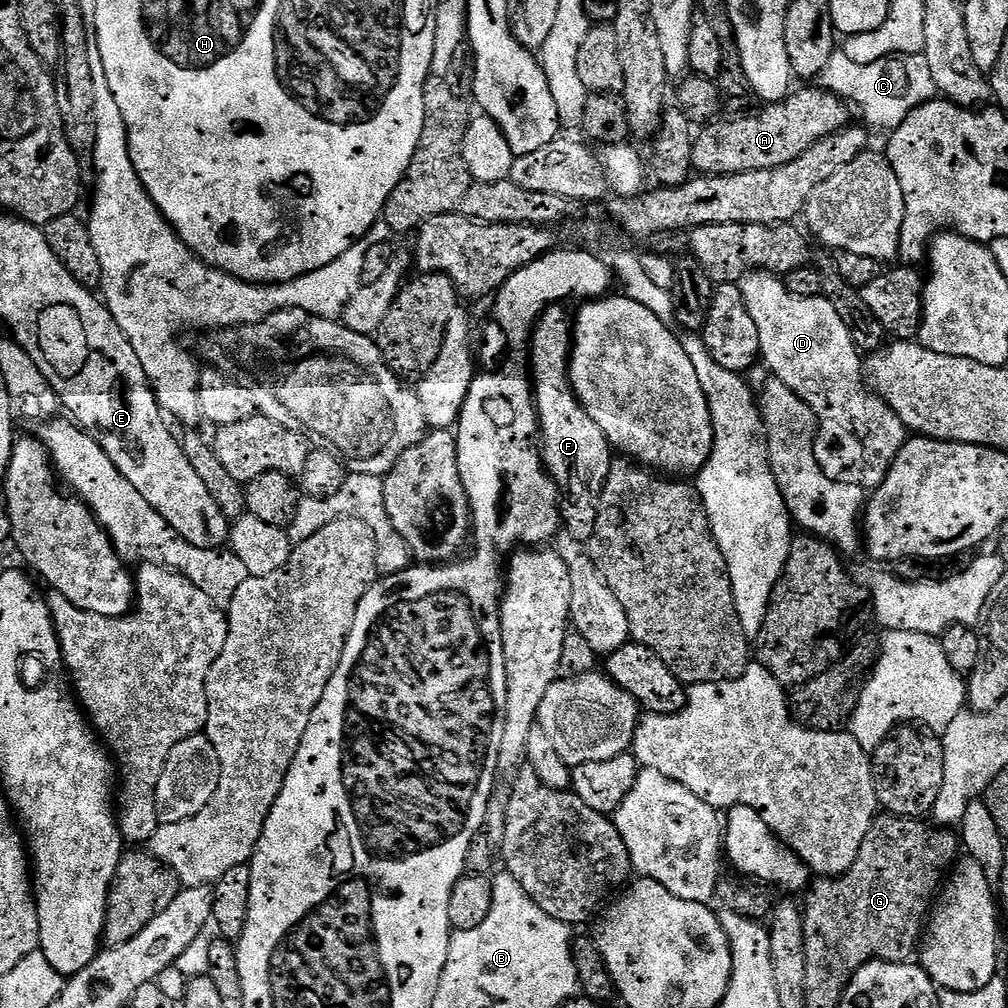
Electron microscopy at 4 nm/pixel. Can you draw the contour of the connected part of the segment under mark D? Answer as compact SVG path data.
M757 270L744 277L740 289L746 302L746 310L750 310L750 318L754 318L754 326L758 326L758 342L763 367L775 379L786 382L806 406L816 415L816 445L814 454L820 469L831 480L842 484L853 484L865 490L875 489L883 482L888 467L904 448L910 433L905 428L902 418L894 414L894 410L882 397L876 395L866 379L866 364L860 360L860 352L856 349L857 337L847 328L834 307L822 295L814 298L798 298L786 290L783 279L779 275Z

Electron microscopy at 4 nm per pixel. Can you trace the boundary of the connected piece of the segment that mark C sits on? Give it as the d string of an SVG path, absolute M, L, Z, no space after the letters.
M838 50L820 71L818 84L819 87L839 96L855 111L857 108L864 115L863 123L873 129L874 127L885 130L897 128L910 112L937 95L934 74L930 74L930 66L923 54L887 56L878 62L859 64L850 62L850 58L846 58L846 54Z

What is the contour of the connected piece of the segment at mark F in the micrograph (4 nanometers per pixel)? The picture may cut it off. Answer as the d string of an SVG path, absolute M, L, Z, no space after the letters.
M563 303L544 308L533 325L530 337L532 372L530 379L536 397L536 415L539 431L544 436L542 459L549 476L556 483L560 519L574 539L587 542L594 534L598 518L600 496L610 474L614 459L612 443L602 434L598 422L590 418L580 406L572 390L568 366L572 358L572 325L570 312Z

